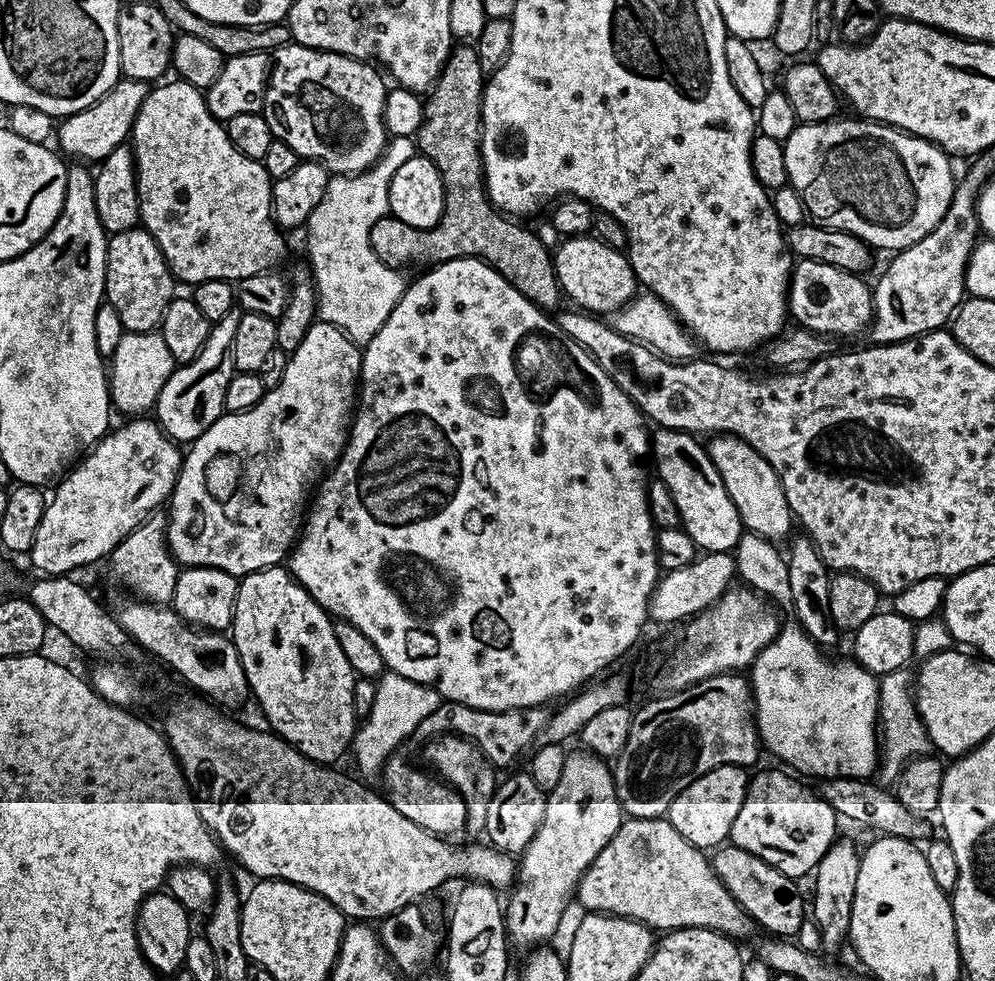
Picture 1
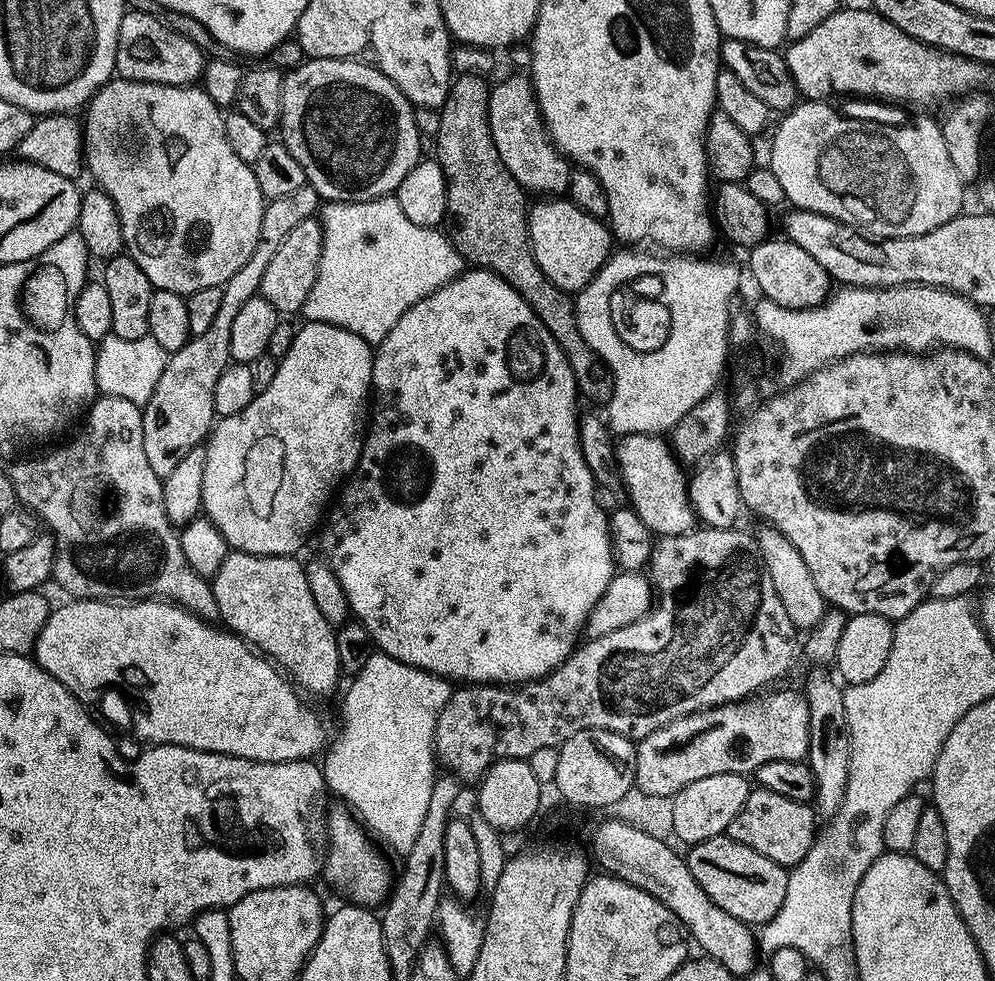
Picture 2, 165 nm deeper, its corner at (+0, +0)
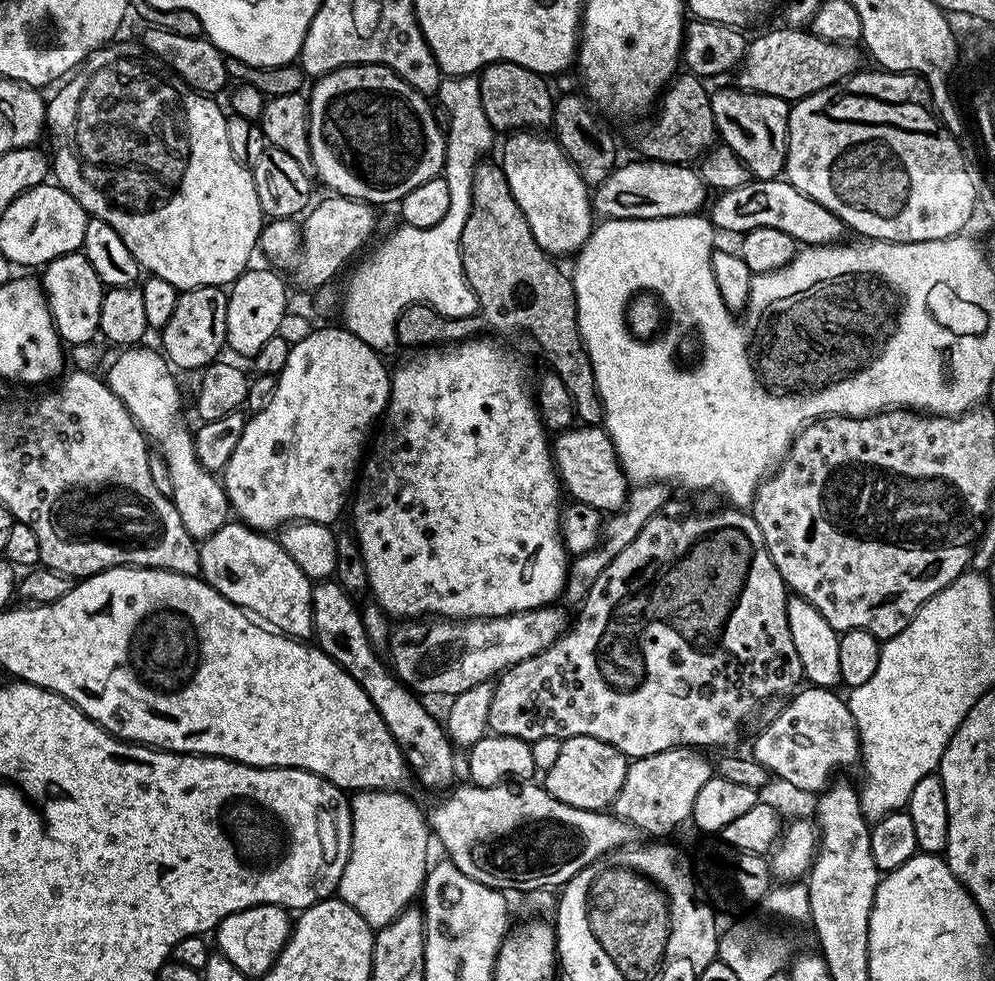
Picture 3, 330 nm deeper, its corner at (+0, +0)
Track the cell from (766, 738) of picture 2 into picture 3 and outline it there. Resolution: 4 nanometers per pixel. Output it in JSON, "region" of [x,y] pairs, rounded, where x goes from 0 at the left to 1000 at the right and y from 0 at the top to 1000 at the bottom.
{"region":[[[805,700],[795,710],[797,714],[761,748],[754,771],[779,794],[789,794],[795,800],[819,809],[827,807],[837,792],[843,788],[840,786],[844,782],[852,783],[856,778],[864,775],[864,746],[860,743],[860,737],[852,723],[851,713],[847,708],[843,709],[842,706],[843,704],[834,701]]]}

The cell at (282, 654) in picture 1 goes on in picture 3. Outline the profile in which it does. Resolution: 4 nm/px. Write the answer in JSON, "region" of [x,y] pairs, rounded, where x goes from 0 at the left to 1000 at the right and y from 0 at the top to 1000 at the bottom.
{"region":[[[244,532],[225,534],[200,556],[200,586],[219,606],[260,630],[270,641],[294,650],[313,649],[315,592],[299,581],[280,549],[269,546]]]}

